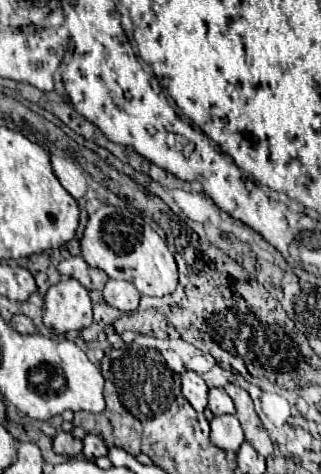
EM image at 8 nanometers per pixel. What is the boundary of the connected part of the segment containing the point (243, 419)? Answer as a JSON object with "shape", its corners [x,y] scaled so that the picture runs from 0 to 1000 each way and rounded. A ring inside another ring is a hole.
{"shape":[[[704,812],[698,816],[704,829],[723,838],[729,854],[735,854],[735,880],[760,905],[760,918],[766,918],[766,930],[816,960],[816,964],[841,964],[854,943],[847,943],[847,930],[816,897],[816,888],[804,884],[798,867],[791,867],[791,854],[785,854],[785,842],[779,833],[754,821],[754,816],[735,816],[735,812]]]}

